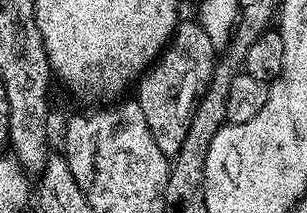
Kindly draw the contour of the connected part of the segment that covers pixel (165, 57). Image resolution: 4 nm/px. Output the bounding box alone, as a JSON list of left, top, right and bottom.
[137,19,217,158]

